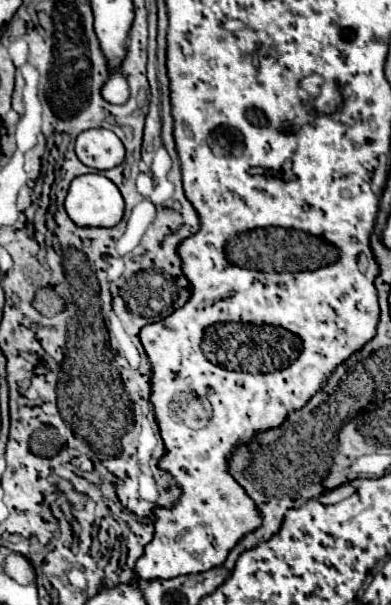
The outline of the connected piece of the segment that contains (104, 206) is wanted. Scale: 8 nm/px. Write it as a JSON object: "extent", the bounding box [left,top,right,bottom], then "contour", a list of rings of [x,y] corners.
{"extent":[66,174,124,227],"contour":[[[85,174],[72,181],[66,211],[76,225],[114,227],[124,215],[118,187],[102,174]]]}

